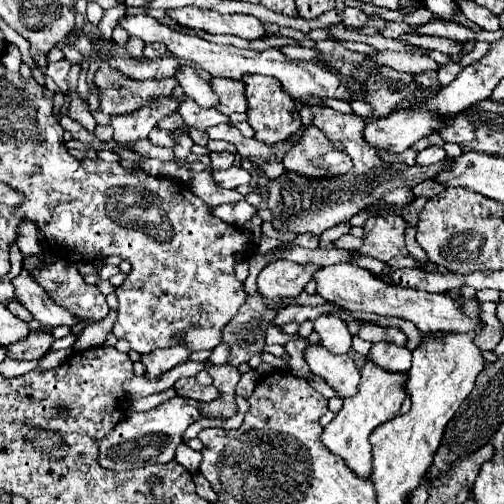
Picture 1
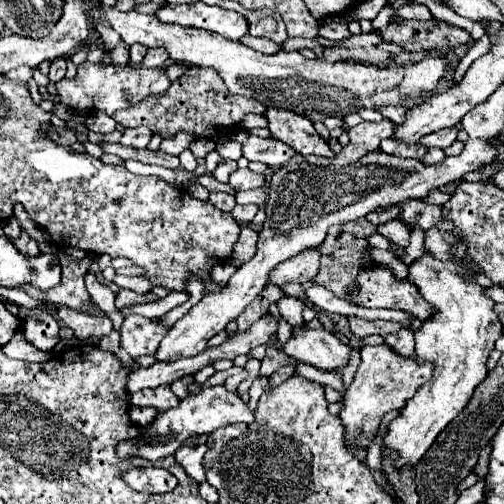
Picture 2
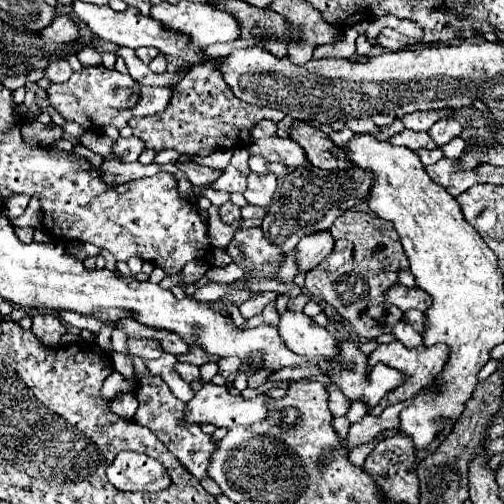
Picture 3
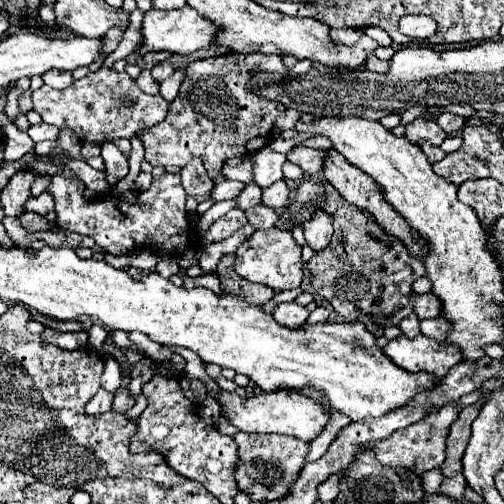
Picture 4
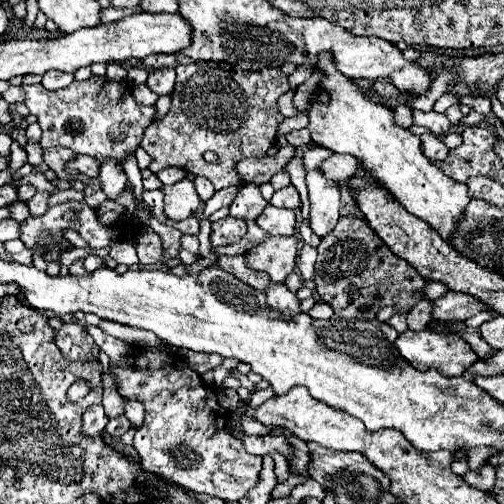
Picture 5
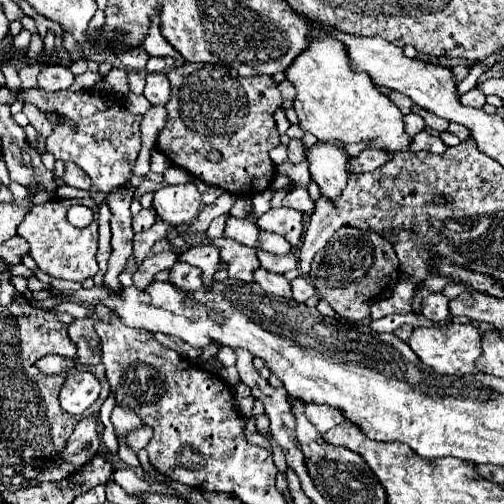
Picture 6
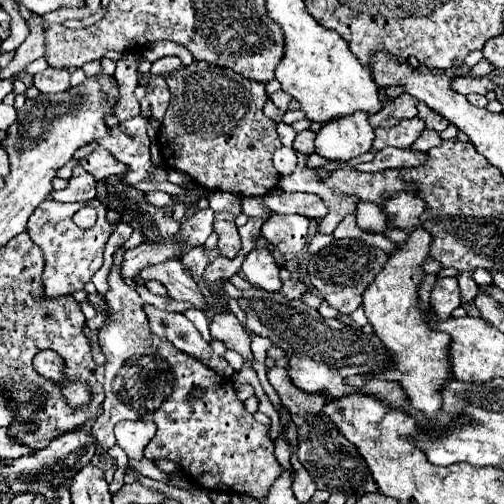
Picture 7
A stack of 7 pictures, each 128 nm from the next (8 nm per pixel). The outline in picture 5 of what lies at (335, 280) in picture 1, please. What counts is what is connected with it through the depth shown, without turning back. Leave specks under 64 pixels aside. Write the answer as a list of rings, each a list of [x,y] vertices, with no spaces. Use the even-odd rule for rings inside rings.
[[[448,290],[438,300],[432,300],[430,316],[432,316],[432,320],[438,320],[438,322],[446,322],[446,320],[464,322],[482,310],[488,310],[488,308],[484,308],[484,304],[480,304],[480,300],[476,300],[474,296]]]

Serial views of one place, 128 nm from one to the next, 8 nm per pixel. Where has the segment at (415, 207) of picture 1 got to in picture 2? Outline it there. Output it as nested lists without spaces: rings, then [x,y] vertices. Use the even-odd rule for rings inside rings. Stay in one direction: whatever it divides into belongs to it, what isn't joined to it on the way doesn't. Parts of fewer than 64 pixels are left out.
[[[417,228],[417,234],[412,233],[410,236],[409,247],[406,248],[403,262],[410,266],[413,262],[421,258],[424,254],[424,233]]]

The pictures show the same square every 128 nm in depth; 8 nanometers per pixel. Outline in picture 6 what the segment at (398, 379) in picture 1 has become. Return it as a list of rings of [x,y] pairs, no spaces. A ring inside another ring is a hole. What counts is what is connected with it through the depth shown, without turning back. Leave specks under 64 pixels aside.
[[[450,324],[442,328],[414,328],[408,338],[408,346],[434,372],[464,376],[464,374],[476,374],[474,362],[482,352],[480,340],[482,336],[472,324]]]

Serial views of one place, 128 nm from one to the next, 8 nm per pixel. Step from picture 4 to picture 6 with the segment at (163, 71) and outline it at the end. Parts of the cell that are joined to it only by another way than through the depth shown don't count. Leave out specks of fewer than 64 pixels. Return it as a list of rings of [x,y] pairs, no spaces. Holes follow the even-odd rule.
[[[148,74],[146,76],[146,88],[144,96],[148,98],[150,104],[160,104],[164,106],[170,96],[170,82],[166,74]]]

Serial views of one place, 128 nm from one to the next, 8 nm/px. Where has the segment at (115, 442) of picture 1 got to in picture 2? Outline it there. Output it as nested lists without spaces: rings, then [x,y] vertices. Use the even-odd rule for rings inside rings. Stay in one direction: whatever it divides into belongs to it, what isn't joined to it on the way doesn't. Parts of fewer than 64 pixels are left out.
[[[220,384],[214,388],[202,390],[198,396],[186,396],[184,400],[180,400],[180,404],[176,408],[160,412],[152,424],[140,428],[140,434],[136,436],[136,440],[132,438],[132,440],[124,440],[124,442],[116,444],[116,454],[120,456],[120,460],[138,456],[138,458],[156,462],[160,458],[172,456],[184,444],[184,440],[188,436],[208,434],[216,428],[236,424],[236,422],[252,422],[252,416],[254,416],[252,410],[240,400],[240,396],[234,392],[228,392],[224,388],[224,384]]]

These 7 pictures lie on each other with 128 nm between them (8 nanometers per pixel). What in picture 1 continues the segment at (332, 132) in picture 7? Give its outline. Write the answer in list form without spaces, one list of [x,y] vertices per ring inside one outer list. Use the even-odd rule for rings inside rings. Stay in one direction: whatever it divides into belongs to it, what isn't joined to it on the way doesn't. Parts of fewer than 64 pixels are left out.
[[[276,260],[266,264],[258,274],[258,294],[262,294],[264,304],[278,312],[284,304],[284,298],[296,298],[304,286],[312,280],[312,264],[296,264],[288,260]]]

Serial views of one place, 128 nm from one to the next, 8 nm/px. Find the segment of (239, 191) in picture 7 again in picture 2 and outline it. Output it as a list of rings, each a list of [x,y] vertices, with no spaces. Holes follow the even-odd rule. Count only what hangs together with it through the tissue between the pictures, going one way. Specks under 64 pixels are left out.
[[[192,66],[178,80],[170,84],[168,92],[146,96],[144,100],[140,100],[138,104],[130,108],[116,110],[112,118],[124,128],[148,124],[150,130],[158,132],[162,138],[170,138],[178,130],[190,132],[198,138],[208,138],[208,136],[218,136],[218,134],[232,134],[234,128],[240,124],[242,116],[250,112],[262,112],[262,110],[264,106],[258,100],[232,94],[216,70]]]

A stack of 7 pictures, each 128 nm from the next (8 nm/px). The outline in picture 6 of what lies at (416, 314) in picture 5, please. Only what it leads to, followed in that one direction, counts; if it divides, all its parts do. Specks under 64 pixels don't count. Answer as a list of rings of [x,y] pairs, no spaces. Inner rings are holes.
[[[440,292],[426,296],[422,300],[422,314],[432,322],[440,322],[440,320],[450,318],[450,314],[448,314],[448,298],[444,294],[440,294]]]

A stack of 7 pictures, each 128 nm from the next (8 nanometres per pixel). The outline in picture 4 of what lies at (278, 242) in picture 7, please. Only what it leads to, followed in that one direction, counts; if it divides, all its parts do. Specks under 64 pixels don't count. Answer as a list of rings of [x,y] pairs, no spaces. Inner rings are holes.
[[[256,204],[256,206],[248,208],[244,214],[246,214],[248,222],[250,222],[254,228],[260,228],[260,230],[274,228],[274,222],[276,222],[276,216],[278,216],[272,208],[262,206],[262,204]]]

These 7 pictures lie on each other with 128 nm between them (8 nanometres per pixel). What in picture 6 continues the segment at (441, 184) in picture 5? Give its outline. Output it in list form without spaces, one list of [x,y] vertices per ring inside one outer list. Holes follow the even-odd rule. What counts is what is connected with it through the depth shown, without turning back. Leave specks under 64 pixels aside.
[[[320,32],[310,42],[310,48],[304,50],[286,70],[286,78],[296,86],[298,94],[294,98],[294,108],[300,118],[300,128],[304,132],[312,132],[320,142],[336,142],[336,144],[354,144],[354,142],[370,142],[370,148],[384,152],[404,152],[412,144],[412,136],[404,132],[402,112],[382,94],[364,72],[352,72],[348,68],[348,56],[344,52],[344,44],[332,40],[332,36]]]

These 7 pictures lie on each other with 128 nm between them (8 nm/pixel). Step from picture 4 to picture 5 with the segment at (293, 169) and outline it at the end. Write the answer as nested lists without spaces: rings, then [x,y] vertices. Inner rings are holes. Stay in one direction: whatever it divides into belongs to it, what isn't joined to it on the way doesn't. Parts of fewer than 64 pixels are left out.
[[[320,146],[308,151],[303,157],[303,166],[306,172],[320,166],[322,160],[332,156],[334,154],[331,150],[322,148]]]

